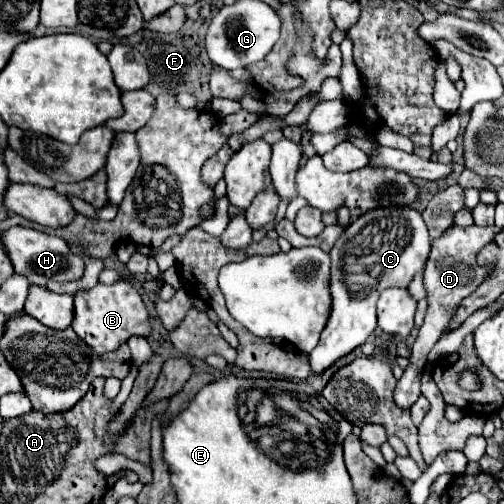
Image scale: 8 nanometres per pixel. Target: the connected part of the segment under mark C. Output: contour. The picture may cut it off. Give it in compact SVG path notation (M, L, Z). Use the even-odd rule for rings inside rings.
M410 205L376 207L350 223L346 233L332 247L330 297L332 311L320 335L320 343L308 355L312 371L322 373L336 359L364 345L376 329L376 301L388 287L408 287L416 273L424 271L430 255L430 235L422 213Z

